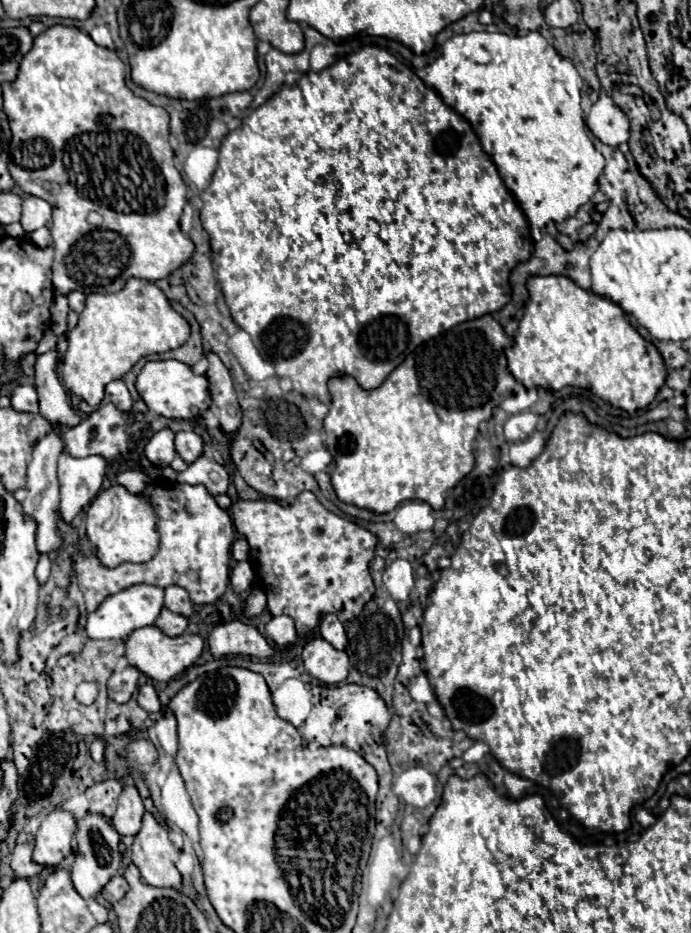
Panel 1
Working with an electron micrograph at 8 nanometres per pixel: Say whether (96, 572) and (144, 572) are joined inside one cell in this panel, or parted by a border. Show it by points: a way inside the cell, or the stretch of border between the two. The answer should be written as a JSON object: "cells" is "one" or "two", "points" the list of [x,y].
{"cells":"one","points":[[120,578]]}

